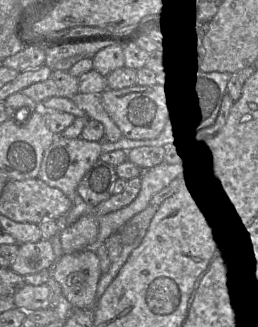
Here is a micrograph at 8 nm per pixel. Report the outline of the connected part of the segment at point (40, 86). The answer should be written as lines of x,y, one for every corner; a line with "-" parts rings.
53,70
47,80
34,83
20,92
37,104
51,97
71,99
79,92
78,78
72,76
68,71

